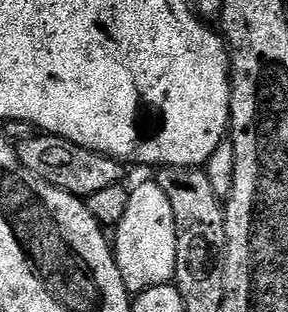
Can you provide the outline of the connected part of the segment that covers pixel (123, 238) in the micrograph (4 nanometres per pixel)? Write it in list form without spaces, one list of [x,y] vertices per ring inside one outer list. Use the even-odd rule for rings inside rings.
[[[149,179],[142,185],[132,186],[127,199],[127,211],[115,227],[117,241],[112,242],[117,266],[123,275],[123,283],[130,294],[136,295],[151,287],[170,284],[175,277],[177,258],[177,232],[175,211],[167,195],[157,186],[156,180]]]

